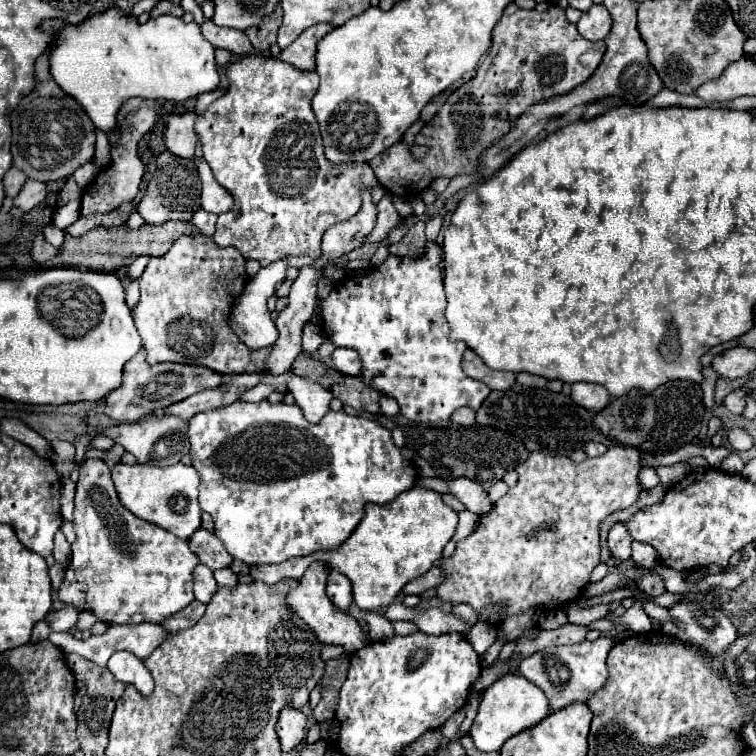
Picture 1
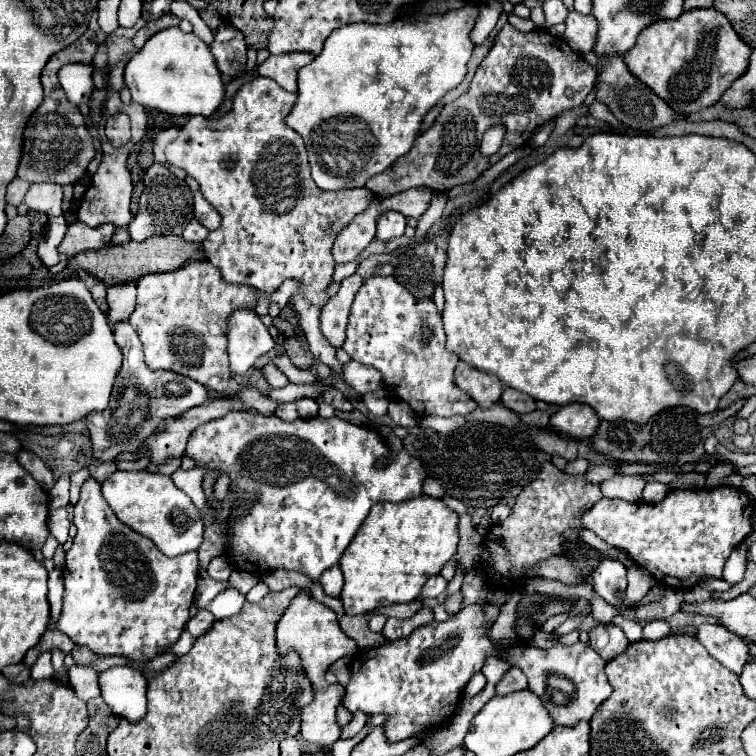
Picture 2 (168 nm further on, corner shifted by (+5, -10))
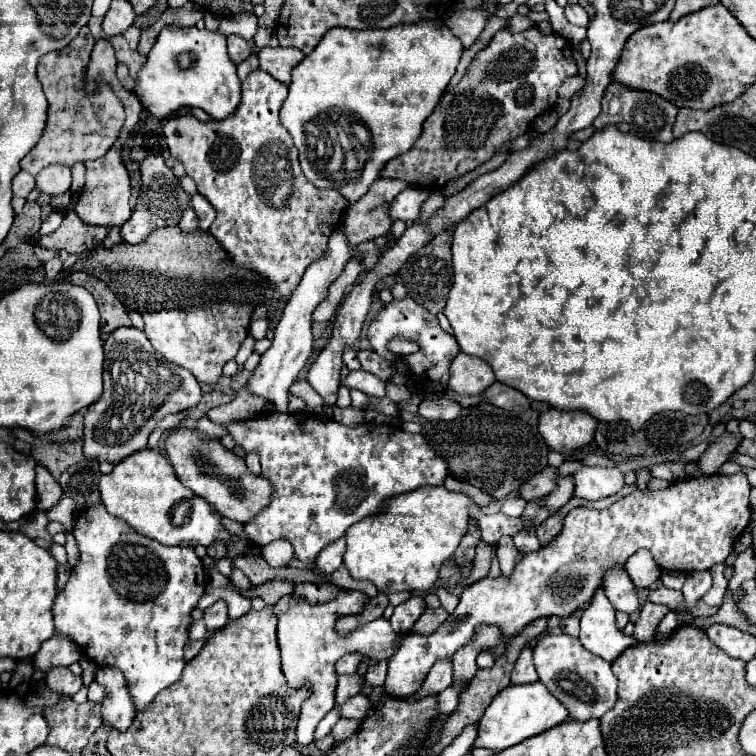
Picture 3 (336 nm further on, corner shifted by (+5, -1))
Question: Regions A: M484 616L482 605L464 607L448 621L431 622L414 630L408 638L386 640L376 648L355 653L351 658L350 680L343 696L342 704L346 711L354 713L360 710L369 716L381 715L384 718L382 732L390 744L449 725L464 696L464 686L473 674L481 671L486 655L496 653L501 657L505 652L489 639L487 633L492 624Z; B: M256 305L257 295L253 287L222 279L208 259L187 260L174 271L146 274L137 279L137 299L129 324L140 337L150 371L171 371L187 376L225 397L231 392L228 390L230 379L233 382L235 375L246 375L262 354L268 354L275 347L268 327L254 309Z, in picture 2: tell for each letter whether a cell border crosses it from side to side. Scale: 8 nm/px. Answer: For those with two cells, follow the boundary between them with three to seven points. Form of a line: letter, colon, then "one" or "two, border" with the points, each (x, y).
A: one
B: two, border (253, 309), (249, 306), (238, 307), (226, 318), (226, 350), (229, 369), (234, 375)

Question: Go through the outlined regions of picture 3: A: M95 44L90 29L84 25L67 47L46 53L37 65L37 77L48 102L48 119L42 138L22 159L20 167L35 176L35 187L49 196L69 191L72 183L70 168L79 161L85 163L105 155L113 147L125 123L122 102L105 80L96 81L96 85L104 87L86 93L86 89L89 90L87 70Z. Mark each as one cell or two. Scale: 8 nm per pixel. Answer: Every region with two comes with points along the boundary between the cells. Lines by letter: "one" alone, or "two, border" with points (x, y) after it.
A: two, border (70, 167), (60, 163), (49, 164), (35, 176)

